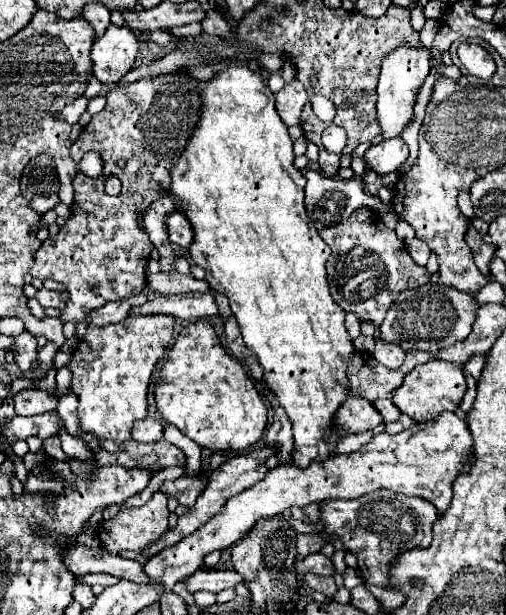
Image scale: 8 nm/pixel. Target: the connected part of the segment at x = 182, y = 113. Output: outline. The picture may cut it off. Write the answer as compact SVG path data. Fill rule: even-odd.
M171 72L171 74L161 74L153 78L141 78L135 84L127 88L113 88L107 94L107 104L105 108L95 114L89 120L89 128L85 126L81 136L73 142L71 158L75 162L81 162L83 154L89 150L95 150L103 156L105 168L101 178L87 178L83 172L75 174L73 188L75 188L75 200L73 200L73 210L71 218L59 228L59 234L55 238L47 238L41 248L35 254L35 264L31 268L31 276L45 280L53 278L61 284L65 284L67 292L71 294L71 300L65 304L61 320L63 322L81 322L93 308L101 308L103 304L111 300L125 300L131 296L137 296L145 290L147 284L147 262L149 254L155 248L143 228L139 228L139 218L141 214L149 208L149 202L155 202L159 196L169 196L175 206L179 208L179 200L175 200L175 194L171 192L171 168L175 166L175 160L183 154L187 148L189 136L193 136L197 122L201 118L201 108L203 108L203 82L193 78L187 72ZM125 158L127 164L123 170L117 168L117 160ZM109 176L117 176L123 184L119 196L109 196L105 194L105 180Z

